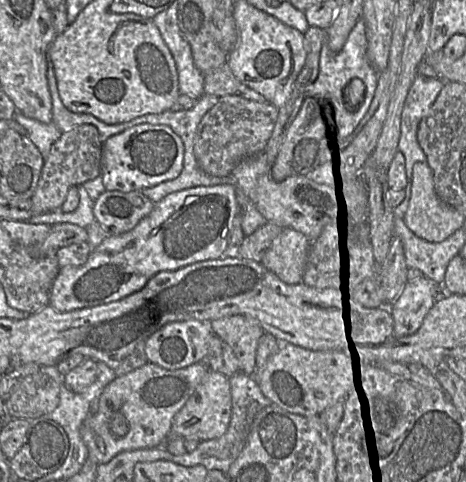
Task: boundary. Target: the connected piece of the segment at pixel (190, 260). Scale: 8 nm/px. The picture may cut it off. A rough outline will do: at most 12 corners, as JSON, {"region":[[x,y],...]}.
{"region":[[232,182],[171,193],[60,268],[49,306],[115,302],[223,258]]}

